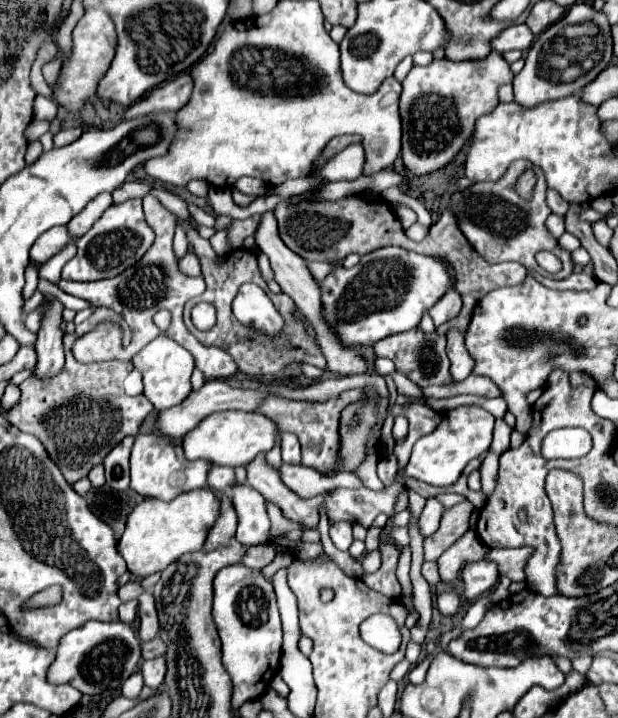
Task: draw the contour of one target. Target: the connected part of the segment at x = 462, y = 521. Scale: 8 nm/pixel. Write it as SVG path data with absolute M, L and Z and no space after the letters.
M466 500L444 512L440 520L440 528L424 540L424 560L438 560L442 552L468 530L468 518L472 510L474 504Z

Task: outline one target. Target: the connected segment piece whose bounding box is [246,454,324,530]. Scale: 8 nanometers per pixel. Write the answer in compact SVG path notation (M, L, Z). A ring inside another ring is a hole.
M262 454L254 458L246 466L246 470L248 470L248 484L254 490L258 490L266 498L266 502L276 504L286 520L300 524L304 530L318 528L320 522L318 506L322 504L324 498L322 494L314 498L300 498L280 480L280 474L264 462Z

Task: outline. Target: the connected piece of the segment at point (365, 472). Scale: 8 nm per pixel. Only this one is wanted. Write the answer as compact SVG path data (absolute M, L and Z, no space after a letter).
M370 450L370 454L368 454L366 462L356 470L356 476L364 482L364 486L366 486L366 488L382 490L382 488L384 488L384 484L380 482L378 474L376 474L376 462L378 462L378 458L374 456L374 450Z

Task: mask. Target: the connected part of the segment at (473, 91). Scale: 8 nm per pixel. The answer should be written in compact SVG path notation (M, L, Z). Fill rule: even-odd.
M492 50L484 60L454 62L432 60L428 66L414 66L402 82L402 162L416 176L426 176L450 164L474 134L474 122L498 106L498 88L514 78L510 64Z

